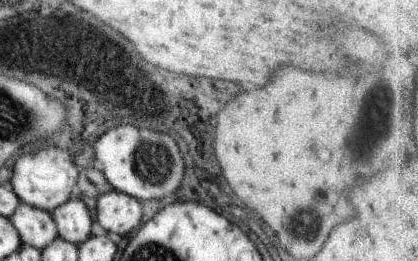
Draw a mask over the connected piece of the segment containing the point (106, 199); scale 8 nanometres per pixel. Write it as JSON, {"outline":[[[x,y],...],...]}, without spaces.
{"outline":[[[110,191],[97,199],[95,223],[97,230],[103,231],[117,244],[122,245],[144,222],[140,201],[134,197]]]}

